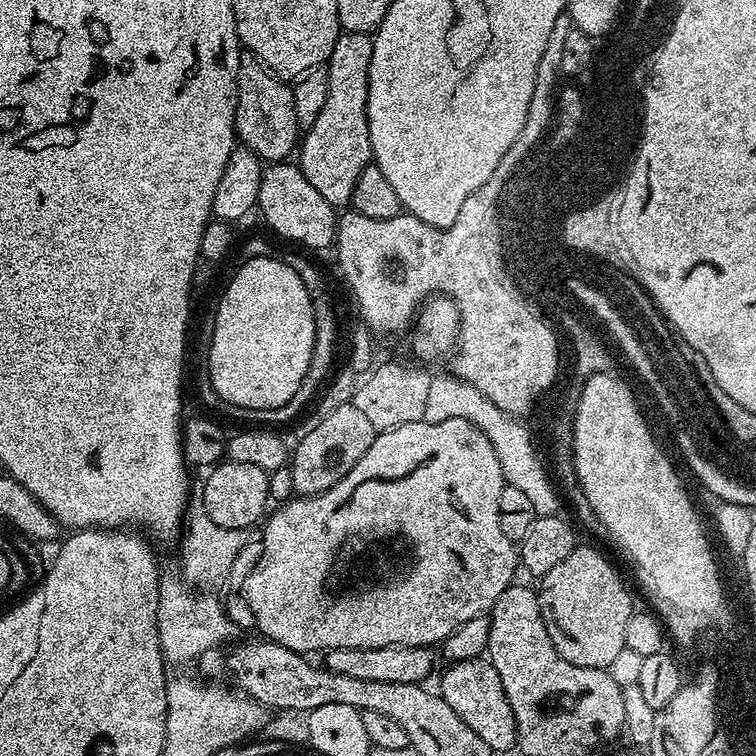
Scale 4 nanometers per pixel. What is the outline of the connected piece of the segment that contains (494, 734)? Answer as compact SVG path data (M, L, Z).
M487 659L455 661L444 672L438 691L445 702L492 748L493 753L513 751L516 748L516 723L514 710L510 710L510 702L506 698L506 690L502 690L502 678L498 678L498 670Z

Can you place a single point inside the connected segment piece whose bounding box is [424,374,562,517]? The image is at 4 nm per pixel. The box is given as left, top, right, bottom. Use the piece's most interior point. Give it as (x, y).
(448, 397)

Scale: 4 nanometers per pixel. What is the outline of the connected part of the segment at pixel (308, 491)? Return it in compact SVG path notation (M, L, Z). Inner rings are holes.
M353 403L330 410L326 418L315 421L313 428L297 442L290 452L290 467L293 472L293 490L296 496L317 496L334 486L370 450L377 431L369 419L355 408Z

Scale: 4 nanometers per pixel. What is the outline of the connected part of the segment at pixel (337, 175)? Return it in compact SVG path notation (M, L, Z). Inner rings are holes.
M341 31L326 65L330 94L326 94L326 102L314 126L306 129L298 144L298 166L306 182L310 182L310 186L334 206L351 205L354 186L358 186L358 174L373 163L368 125L371 61L372 36L367 32Z

